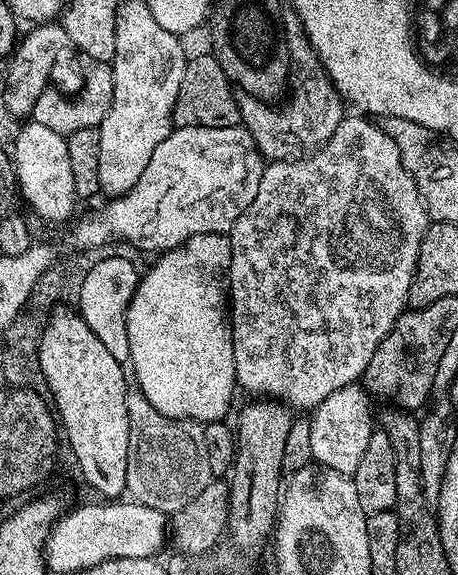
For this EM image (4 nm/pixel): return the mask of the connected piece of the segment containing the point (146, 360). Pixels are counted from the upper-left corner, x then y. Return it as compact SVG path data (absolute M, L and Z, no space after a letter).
M206 234L194 235L182 246L167 250L166 253L159 253L153 260L154 267L150 271L143 273L138 280L138 287L132 296L132 300L126 309L126 331L128 332L128 348L130 349L129 365L134 366L132 378L136 381L137 389L144 392L144 396L164 416L169 418L190 418L194 422L220 422L227 416L230 410L230 401L234 398L236 391L236 360L234 359L234 345L232 336L234 331L230 329L230 319L228 317L228 275L230 272L230 239L226 234Z

